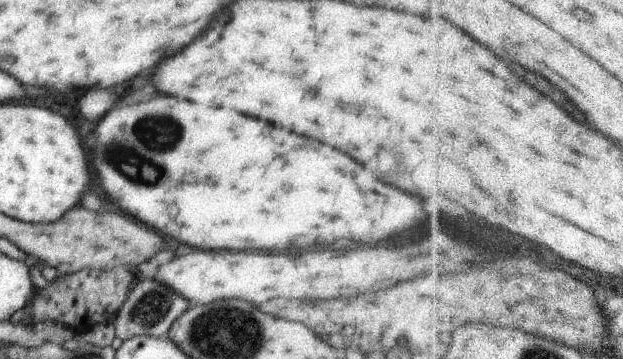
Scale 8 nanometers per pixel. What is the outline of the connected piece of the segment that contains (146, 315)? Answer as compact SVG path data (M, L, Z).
M145 278L129 291L127 299L119 308L113 322L116 336L123 341L138 335L166 337L172 324L191 306L184 297L170 290L168 286L154 279Z

